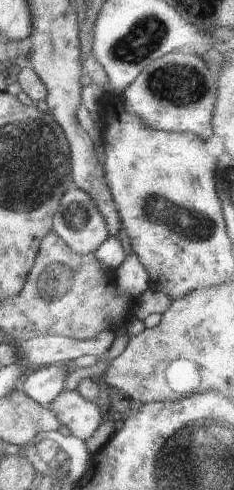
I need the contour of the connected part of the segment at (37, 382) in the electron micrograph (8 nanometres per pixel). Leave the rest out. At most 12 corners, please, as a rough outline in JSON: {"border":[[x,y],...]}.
{"border":[[70,364],[36,371],[22,389],[50,406],[64,393]]}

